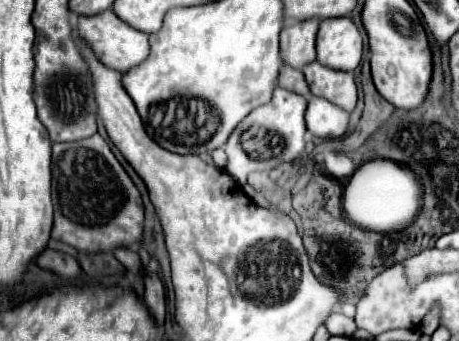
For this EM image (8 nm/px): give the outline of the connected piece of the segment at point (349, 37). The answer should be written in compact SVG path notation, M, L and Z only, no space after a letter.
M349 17L323 19L317 37L317 61L321 65L353 71L361 61L363 37Z

